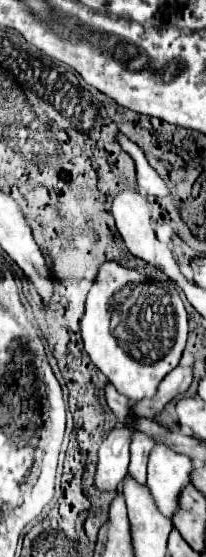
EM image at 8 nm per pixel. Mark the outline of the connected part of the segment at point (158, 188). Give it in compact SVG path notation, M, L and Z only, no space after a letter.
M119 134L119 144L123 146L123 150L127 150L131 154L131 158L135 160L135 166L137 166L137 184L139 184L139 190L145 192L145 194L153 194L153 196L165 196L169 194L165 182L159 178L159 174L149 166L143 150L131 142L127 136Z

